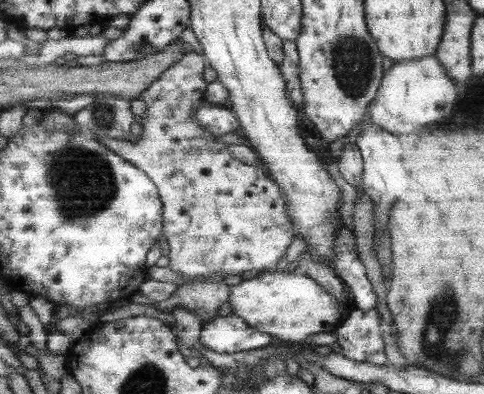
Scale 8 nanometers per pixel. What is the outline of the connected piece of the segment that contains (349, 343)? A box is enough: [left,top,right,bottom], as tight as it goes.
[336,308,389,365]

